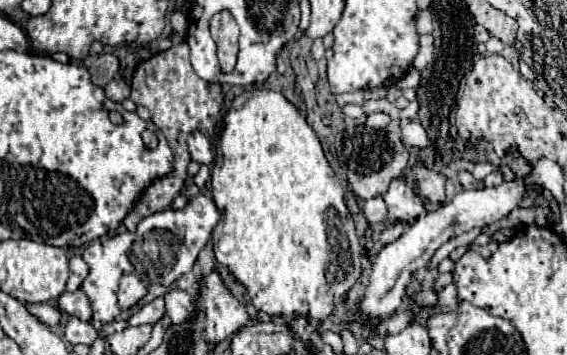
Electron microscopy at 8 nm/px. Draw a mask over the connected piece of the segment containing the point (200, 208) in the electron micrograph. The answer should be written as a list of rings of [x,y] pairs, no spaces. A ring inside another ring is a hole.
[[[196,195],[186,203],[184,209],[166,209],[154,213],[138,225],[134,233],[124,231],[118,235],[104,235],[94,239],[84,249],[84,261],[88,263],[90,271],[84,279],[84,293],[90,299],[92,319],[100,323],[110,323],[118,317],[118,303],[116,291],[118,281],[122,275],[136,275],[148,285],[172,285],[178,277],[188,273],[200,253],[200,249],[208,243],[220,213],[214,201],[206,195]],[[156,245],[160,249],[160,257],[156,257]]]

